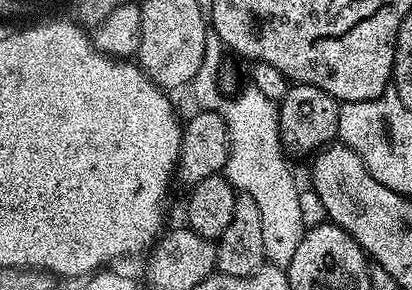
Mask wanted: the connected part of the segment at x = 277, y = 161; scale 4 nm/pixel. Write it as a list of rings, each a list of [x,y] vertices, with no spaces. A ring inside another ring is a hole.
[[[209,29],[206,48],[202,56],[202,64],[198,68],[198,72],[194,72],[190,83],[192,98],[197,102],[195,105],[199,109],[218,112],[218,116],[222,116],[222,120],[226,120],[226,128],[230,136],[230,152],[228,153],[228,159],[224,165],[223,173],[226,175],[228,181],[236,187],[237,191],[251,196],[262,212],[262,248],[264,249],[265,259],[280,260],[276,258],[281,258],[281,260],[287,263],[290,260],[294,260],[294,252],[304,238],[306,228],[302,224],[302,207],[298,204],[301,187],[299,185],[292,186],[291,180],[288,179],[287,160],[289,161],[289,159],[282,153],[280,112],[277,103],[272,102],[270,96],[265,96],[262,92],[258,92],[258,88],[251,84],[245,85],[245,90],[237,98],[227,98],[224,95],[227,93],[222,89],[218,81],[218,75],[222,65],[222,59],[220,57],[223,54],[226,54],[226,47],[220,41],[218,32]]]

